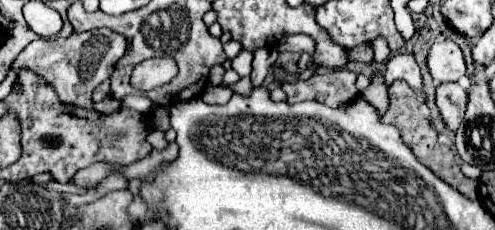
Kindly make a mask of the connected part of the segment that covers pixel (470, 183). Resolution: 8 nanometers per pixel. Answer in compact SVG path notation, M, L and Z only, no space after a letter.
M394 81L394 83L388 87L388 97L390 97L390 107L388 107L388 111L384 113L382 121L384 121L384 123L390 123L390 125L396 125L396 127L400 129L400 133L402 133L404 143L406 143L406 145L414 151L414 155L416 155L426 167L430 167L440 179L444 179L448 185L456 187L456 189L458 189L462 195L466 195L468 199L476 199L478 181L476 181L476 179L466 179L466 177L462 175L460 167L458 167L456 161L454 161L456 153L454 153L450 147L438 143L434 127L432 127L430 121L418 111L418 107L424 103L426 97L420 95L420 93L414 93L414 91L408 87L406 81Z

